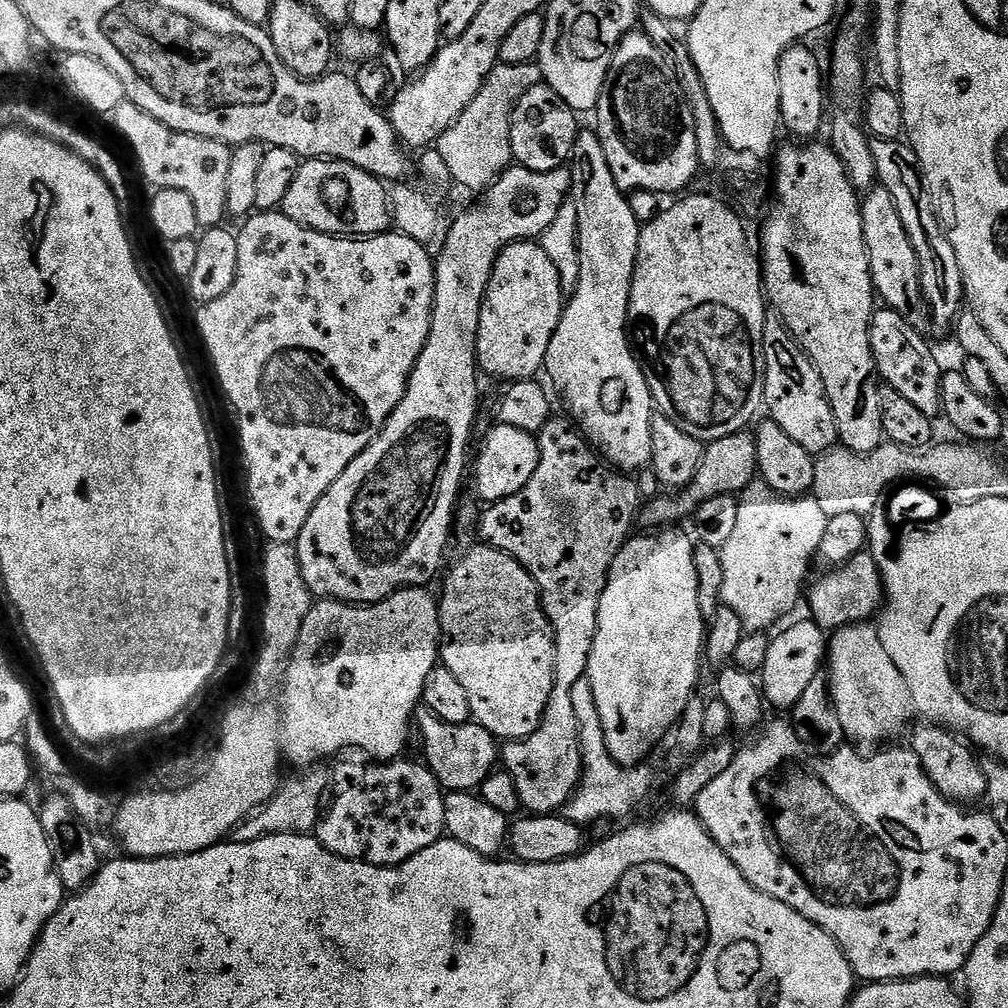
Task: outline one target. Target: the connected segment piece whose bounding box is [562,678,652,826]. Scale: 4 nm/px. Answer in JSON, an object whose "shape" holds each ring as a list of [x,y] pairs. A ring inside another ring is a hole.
{"shape":[[[587,678],[574,682],[574,690],[570,690],[570,699],[574,705],[574,714],[578,718],[578,738],[584,767],[580,769],[580,787],[565,802],[562,815],[581,826],[620,820],[623,816],[630,815],[647,798],[648,791],[652,788],[652,772],[648,766],[624,768],[618,762],[614,762],[610,750],[606,750],[606,734],[602,734],[598,702],[594,702],[594,690]]]}

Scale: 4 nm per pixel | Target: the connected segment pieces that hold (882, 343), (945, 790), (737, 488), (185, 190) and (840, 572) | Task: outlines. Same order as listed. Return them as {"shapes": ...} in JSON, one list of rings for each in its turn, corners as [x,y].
{"shapes":[[[[884,306],[873,312],[872,325],[870,326],[870,346],[874,354],[879,379],[887,387],[898,390],[898,394],[902,394],[902,398],[906,398],[906,402],[910,402],[915,408],[922,410],[922,414],[936,418],[942,412],[942,386],[945,369],[940,368],[939,358],[932,353],[931,346],[924,339],[926,339],[925,333],[910,326],[910,322],[906,322],[906,318],[902,318],[902,314],[898,314],[893,308]]],[[[924,722],[911,729],[911,736],[911,751],[920,759],[922,770],[928,775],[930,782],[946,799],[961,806],[972,806],[975,805],[972,804],[975,800],[983,801],[987,797],[986,778],[981,761],[976,761],[977,753],[959,735],[935,723]]],[[[751,431],[735,432],[721,440],[711,441],[705,447],[704,457],[694,474],[691,484],[679,493],[675,500],[675,495],[664,494],[661,500],[656,500],[652,505],[645,507],[642,512],[642,520],[656,530],[665,526],[672,526],[675,520],[680,520],[684,515],[695,513],[696,508],[702,502],[706,502],[715,496],[736,496],[743,493],[749,484],[757,479],[758,469],[756,467],[756,437]]],[[[127,98],[110,113],[110,120],[128,139],[128,144],[140,163],[140,172],[153,184],[153,189],[182,190],[182,194],[188,195],[190,202],[194,202],[201,229],[218,228],[225,223],[228,216],[226,177],[232,157],[232,148],[229,145],[210,138],[170,130],[170,126],[158,122],[158,118],[146,114],[146,110],[134,106]]],[[[865,550],[850,558],[844,564],[833,567],[807,593],[806,604],[812,607],[811,619],[825,630],[839,630],[850,624],[871,621],[885,603],[884,583],[874,562],[871,551]]]]}

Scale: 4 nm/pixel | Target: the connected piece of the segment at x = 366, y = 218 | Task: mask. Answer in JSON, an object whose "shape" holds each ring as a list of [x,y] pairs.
{"shape":[[[305,159],[298,170],[298,178],[294,178],[286,193],[282,211],[302,227],[331,236],[378,236],[393,227],[390,192],[385,181],[341,160]]]}

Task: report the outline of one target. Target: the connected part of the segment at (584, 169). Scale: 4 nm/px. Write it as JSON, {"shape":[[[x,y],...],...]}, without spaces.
{"shape":[[[581,131],[577,135],[570,171],[570,199],[574,206],[578,206],[580,273],[578,286],[565,303],[558,330],[554,330],[554,338],[550,338],[543,371],[548,372],[547,383],[552,383],[560,391],[568,407],[567,415],[584,433],[585,440],[611,467],[625,474],[636,474],[639,468],[647,469],[652,463],[650,426],[654,415],[652,391],[634,355],[628,334],[628,303],[642,225],[638,218],[634,218],[634,210],[630,210],[628,196],[620,189],[618,182],[614,182],[614,174],[610,174],[610,162],[606,162],[606,150],[602,150],[602,142],[596,137],[595,131]]]}

